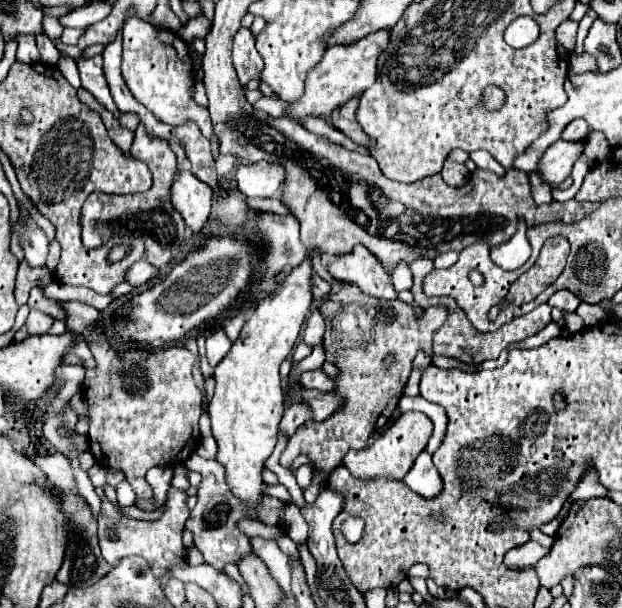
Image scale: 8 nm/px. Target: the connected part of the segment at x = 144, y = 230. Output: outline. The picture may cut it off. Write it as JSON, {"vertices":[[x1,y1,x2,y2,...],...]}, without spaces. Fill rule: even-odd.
{"vertices":[[138,125,136,129,130,152,149,166,153,177,152,187,146,193,138,195,104,195,98,191,92,193,88,197,88,209,82,211,82,243,86,249,94,249,108,243,112,235,138,237,146,245,144,259,156,269,160,269,166,267,176,257,184,235,184,219,170,203,170,185,174,181,174,175,178,173,176,155,170,149,168,141,150,137,142,125],[138,148,145,148,142,151,144,155,142,153,140,156,136,155],[145,155,146,158,142,158]]}

